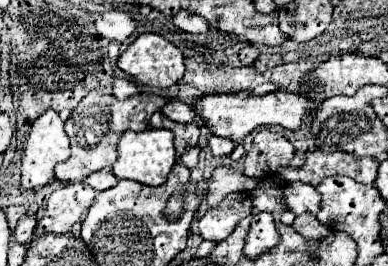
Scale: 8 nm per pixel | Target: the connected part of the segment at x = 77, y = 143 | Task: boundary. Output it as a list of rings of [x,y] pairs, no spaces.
[[[90,92],[84,96],[82,102],[72,110],[72,116],[66,120],[66,134],[72,140],[72,156],[64,164],[56,166],[56,178],[62,182],[82,182],[92,172],[112,168],[118,156],[116,146],[120,136],[126,130],[146,130],[150,116],[164,104],[166,100],[156,94],[136,94],[126,100],[118,100],[116,96],[100,92]]]

